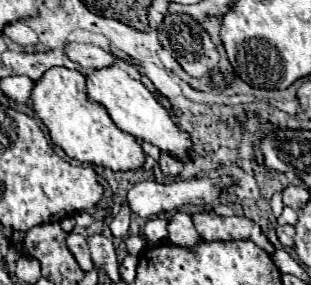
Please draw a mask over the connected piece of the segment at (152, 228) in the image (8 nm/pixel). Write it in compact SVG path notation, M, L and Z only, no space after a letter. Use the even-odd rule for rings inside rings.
M154 216L146 222L144 226L144 236L150 240L150 242L162 242L168 238L168 230L166 230L166 224L168 220L164 216Z

